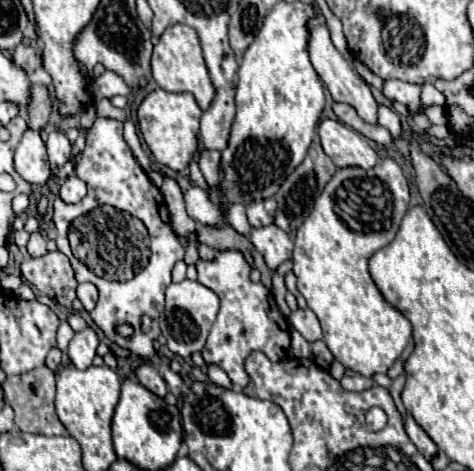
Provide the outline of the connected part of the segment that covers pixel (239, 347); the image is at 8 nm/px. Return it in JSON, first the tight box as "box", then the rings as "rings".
{"box":[195,250,291,388],"rings":[[[239,250],[215,252],[213,260],[197,260],[195,266],[199,274],[197,280],[221,298],[221,310],[201,352],[203,360],[223,368],[235,388],[245,388],[249,384],[249,376],[243,368],[243,362],[249,352],[261,350],[267,354],[267,358],[271,358],[271,362],[279,362],[287,354],[291,340],[287,320],[279,312],[271,292],[261,282],[251,280],[249,274],[253,268]]]}

